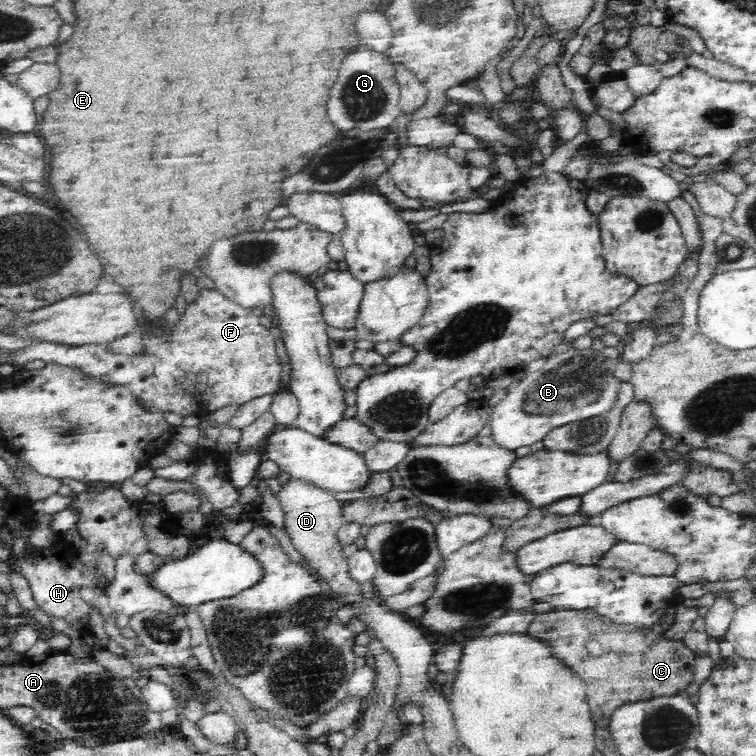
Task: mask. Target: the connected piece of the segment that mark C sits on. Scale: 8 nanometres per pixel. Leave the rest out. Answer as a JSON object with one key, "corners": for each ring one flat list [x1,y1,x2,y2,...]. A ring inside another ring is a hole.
{"corners":[[554,610,535,614,526,634,538,638,548,644,556,658,566,664,574,676,582,678,588,686,588,704,596,724,606,725,611,714,624,703,638,702,644,699,664,695,680,695,694,678,694,652,681,640,670,640,663,634,655,634,652,630,638,630,634,626,616,626,608,622,608,618,600,618,592,614,592,610]]}

